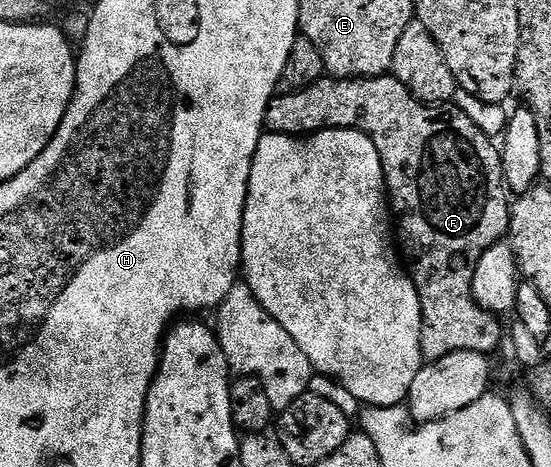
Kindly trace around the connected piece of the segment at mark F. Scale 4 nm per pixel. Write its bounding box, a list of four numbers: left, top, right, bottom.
[265,73,511,361]

